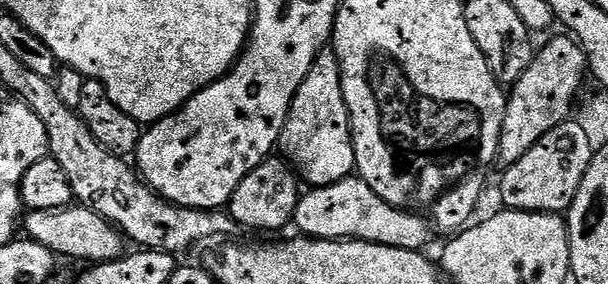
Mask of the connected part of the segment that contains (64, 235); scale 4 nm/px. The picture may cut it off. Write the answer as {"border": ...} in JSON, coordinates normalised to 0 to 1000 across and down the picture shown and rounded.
{"border":[[[122,718],[112,736],[92,736],[89,750],[84,743],[43,746],[38,764],[38,820],[46,845],[71,856],[71,870],[77,870],[100,912],[122,905],[127,919],[146,919],[140,926],[164,926],[189,919],[202,891],[199,810],[176,771],[156,757],[156,743],[138,736],[130,718]]]}

